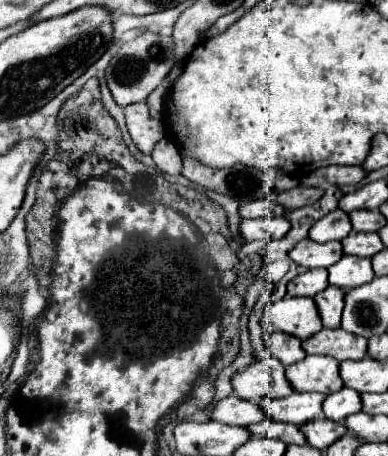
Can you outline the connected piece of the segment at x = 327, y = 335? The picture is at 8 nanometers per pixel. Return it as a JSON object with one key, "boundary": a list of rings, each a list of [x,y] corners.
{"boundary":[[[322,328],[320,332],[304,340],[302,348],[308,354],[326,354],[342,362],[342,360],[362,360],[366,356],[366,344],[368,344],[366,338],[350,334],[342,328],[336,330]]]}

